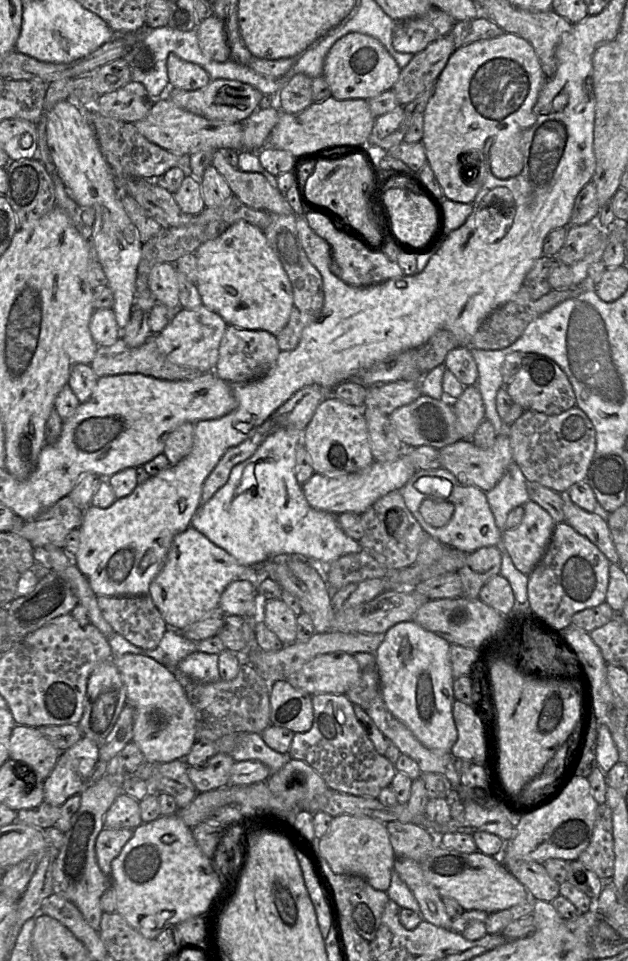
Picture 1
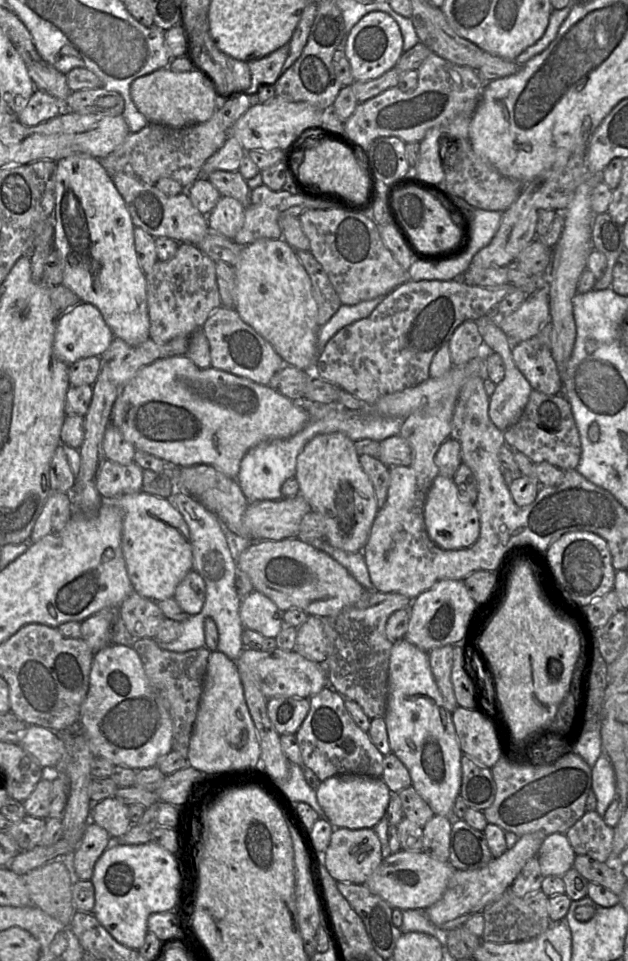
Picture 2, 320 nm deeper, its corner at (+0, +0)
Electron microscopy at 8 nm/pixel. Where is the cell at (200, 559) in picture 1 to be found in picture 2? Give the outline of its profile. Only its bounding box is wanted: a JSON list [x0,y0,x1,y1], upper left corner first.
[105,491,193,601]

